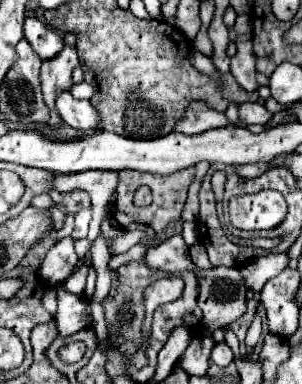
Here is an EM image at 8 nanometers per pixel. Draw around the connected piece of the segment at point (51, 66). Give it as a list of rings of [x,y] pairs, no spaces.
[[[65,46],[63,52],[59,56],[55,56],[53,60],[47,60],[41,66],[41,86],[43,86],[43,96],[45,96],[45,104],[51,112],[49,118],[49,126],[51,128],[59,128],[63,126],[63,120],[55,108],[55,100],[59,96],[59,92],[67,92],[73,86],[71,80],[71,72],[73,68],[79,64],[77,52],[73,46]]]

